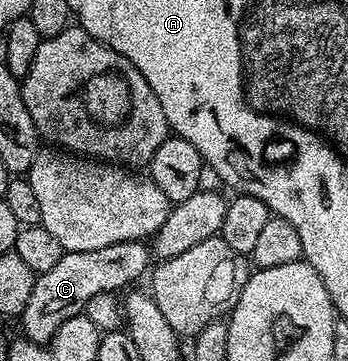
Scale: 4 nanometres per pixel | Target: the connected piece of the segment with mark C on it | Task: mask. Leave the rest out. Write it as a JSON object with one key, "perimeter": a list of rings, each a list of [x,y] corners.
{"perimeter":[[[141,239],[104,245],[104,249],[63,253],[60,261],[56,261],[56,265],[52,265],[52,269],[41,272],[35,278],[32,297],[28,297],[28,305],[24,305],[20,316],[23,329],[21,332],[25,338],[43,345],[49,344],[56,329],[60,329],[60,325],[64,325],[64,321],[68,321],[68,317],[83,314],[88,301],[92,301],[92,297],[96,297],[96,293],[105,291],[117,293],[118,290],[121,292],[123,289],[137,284],[134,282],[142,274],[145,276],[151,267],[151,248]]]}

